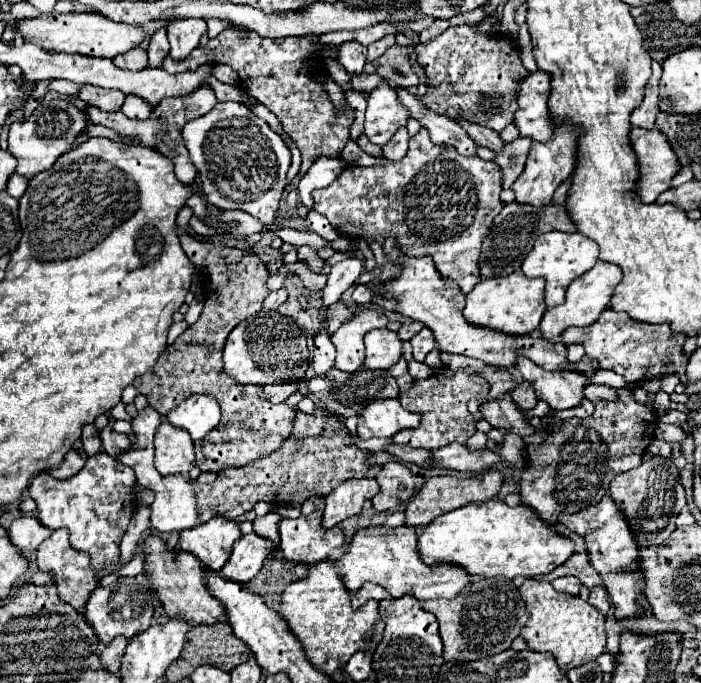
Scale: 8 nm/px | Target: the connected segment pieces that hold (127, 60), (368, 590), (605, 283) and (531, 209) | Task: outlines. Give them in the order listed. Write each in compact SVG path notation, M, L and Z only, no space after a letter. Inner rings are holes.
M130 50L122 56L118 56L114 60L114 64L118 68L124 68L124 70L144 70L148 66L148 58L146 58L146 50Z
M364 584L356 594L352 594L352 608L360 608L368 600L380 602L380 600L388 600L388 598L390 598L390 594L384 588L376 586L376 584Z
M596 262L596 266L588 272L584 272L580 278L576 278L568 290L566 290L566 302L556 306L556 308L548 308L544 312L544 318L540 322L540 334L546 340L558 340L562 336L562 332L570 326L590 326L592 322L596 322L602 314L602 310L608 308L610 304L610 296L616 288L616 284L622 278L622 270L616 264L610 262Z
M518 202L506 204L500 210L500 214L494 218L492 228L488 230L488 236L482 242L480 278L484 280L484 278L494 278L494 276L508 276L508 274L520 270L520 264L528 256L528 252L532 250L536 236L550 232L550 230L576 232L576 226L570 220L564 206L548 204L544 208L536 208L536 206L524 206L524 204L518 204Z

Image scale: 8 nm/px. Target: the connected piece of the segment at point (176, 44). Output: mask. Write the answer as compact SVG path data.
M188 18L188 20L176 20L168 24L168 42L170 42L170 58L174 62L180 62L188 58L188 54L198 46L202 34L206 32L206 22Z

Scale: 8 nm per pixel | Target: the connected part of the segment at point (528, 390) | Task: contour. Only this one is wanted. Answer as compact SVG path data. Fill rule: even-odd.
M520 384L514 392L512 392L512 400L516 402L516 406L518 408L522 408L522 410L526 410L526 408L534 408L536 404L538 404L538 398L536 398L536 394L534 394L534 390L532 390L532 384Z

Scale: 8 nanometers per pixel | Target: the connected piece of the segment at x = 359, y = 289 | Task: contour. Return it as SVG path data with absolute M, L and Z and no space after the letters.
M360 284L360 286L356 286L356 288L354 288L352 298L354 298L354 302L356 302L356 304L364 306L364 304L368 304L368 302L370 302L370 298L372 298L372 296L376 296L376 294L378 294L378 292L374 292L370 286Z

